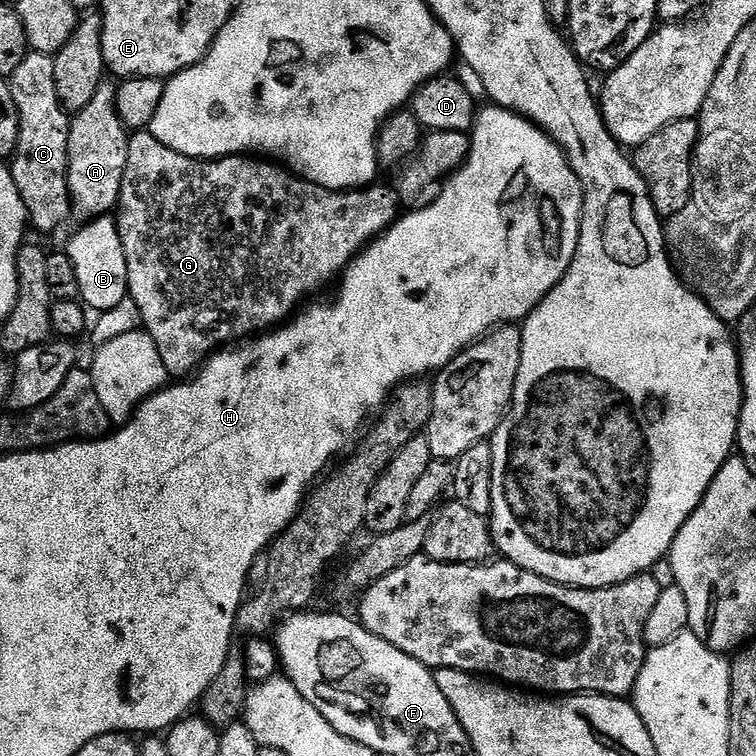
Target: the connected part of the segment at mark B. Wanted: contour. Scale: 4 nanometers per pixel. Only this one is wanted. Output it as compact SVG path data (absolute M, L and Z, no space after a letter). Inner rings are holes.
M100 217L83 223L66 245L66 251L78 277L79 299L91 310L104 313L128 296L128 271L120 232L113 217Z

